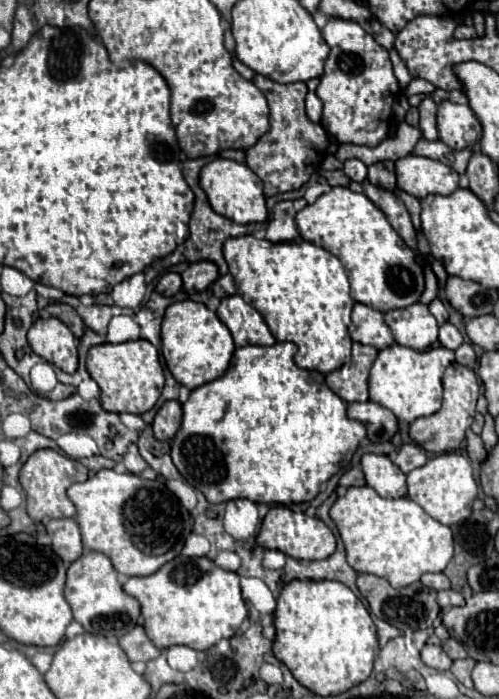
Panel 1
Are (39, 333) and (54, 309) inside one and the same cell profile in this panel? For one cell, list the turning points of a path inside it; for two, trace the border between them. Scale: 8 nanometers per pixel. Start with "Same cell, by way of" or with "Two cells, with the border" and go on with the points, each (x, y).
Two cells, with the border (47, 316), (56, 317), (63, 321), (78, 340)

